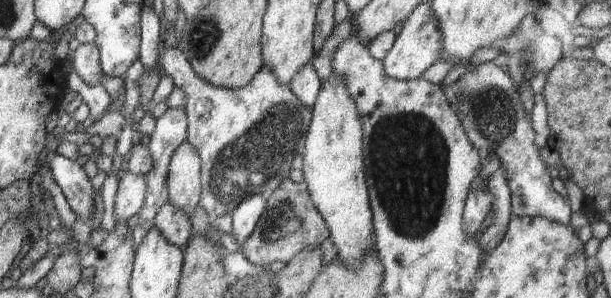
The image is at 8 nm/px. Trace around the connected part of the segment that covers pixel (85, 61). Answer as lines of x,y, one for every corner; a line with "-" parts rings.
80,44
71,61
72,71
89,86
100,86
105,73
100,65
98,48
93,44

